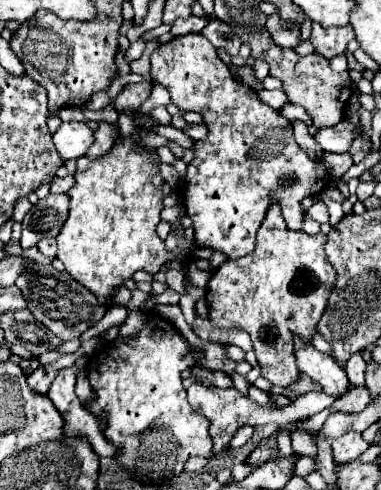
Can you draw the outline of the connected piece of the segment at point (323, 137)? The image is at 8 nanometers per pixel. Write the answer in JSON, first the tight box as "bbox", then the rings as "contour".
{"bbox":[314,120,362,154],"contour":[[[344,120],[332,128],[324,128],[324,130],[318,130],[314,134],[314,140],[316,144],[324,150],[324,152],[336,152],[336,154],[342,154],[342,152],[348,152],[352,140],[356,136],[362,134],[362,128],[358,126],[356,130]]]}

